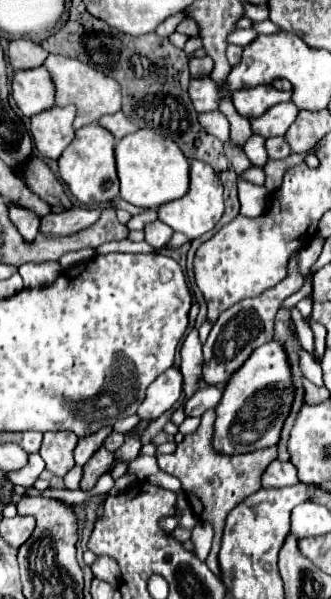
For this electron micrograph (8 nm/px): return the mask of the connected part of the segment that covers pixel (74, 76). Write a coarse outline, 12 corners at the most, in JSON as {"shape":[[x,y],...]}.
{"shape":[[79,59],[43,65],[75,129],[121,111],[121,87]]}

